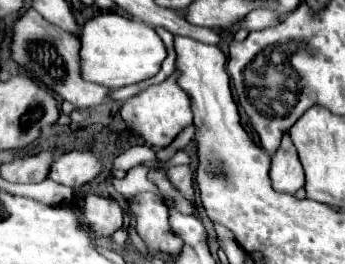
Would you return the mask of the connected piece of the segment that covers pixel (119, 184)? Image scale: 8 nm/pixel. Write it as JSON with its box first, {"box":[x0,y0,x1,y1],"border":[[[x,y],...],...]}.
{"box":[112,166,155,196],"border":[[[135,166],[122,179],[112,179],[113,188],[121,196],[137,196],[141,192],[155,192],[155,186],[147,182],[147,166]]]}

